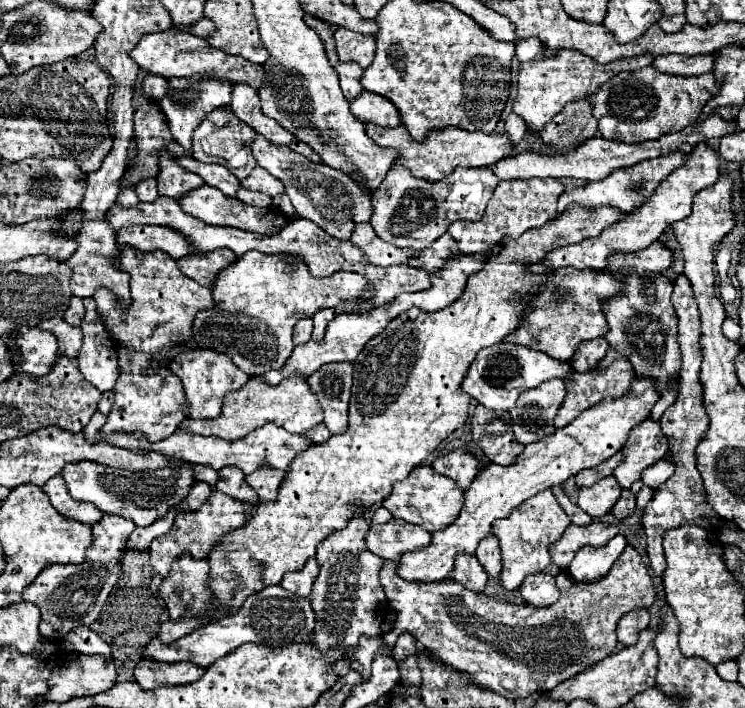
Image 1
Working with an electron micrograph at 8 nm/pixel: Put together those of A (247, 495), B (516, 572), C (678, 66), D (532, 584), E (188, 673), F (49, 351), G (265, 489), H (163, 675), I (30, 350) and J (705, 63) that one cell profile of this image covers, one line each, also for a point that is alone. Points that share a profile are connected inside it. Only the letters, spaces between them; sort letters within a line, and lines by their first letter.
A
B
C J
D
E H
F I
G

